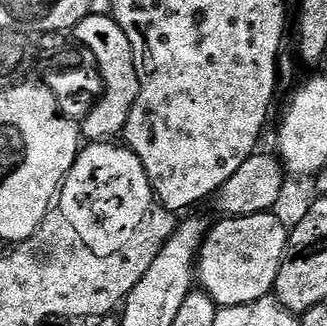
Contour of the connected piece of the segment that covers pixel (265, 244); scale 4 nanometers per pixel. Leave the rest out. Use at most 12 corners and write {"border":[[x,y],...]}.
{"border":[[268,211],[221,217],[195,279],[218,308],[272,296],[289,244]]}

